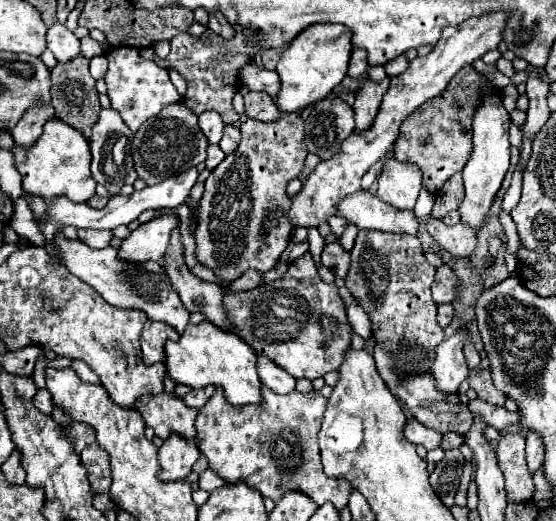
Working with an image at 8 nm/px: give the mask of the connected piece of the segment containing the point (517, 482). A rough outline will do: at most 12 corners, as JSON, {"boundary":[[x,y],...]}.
{"boundary":[[501,434],[495,456],[509,502],[535,496],[525,434]]}

